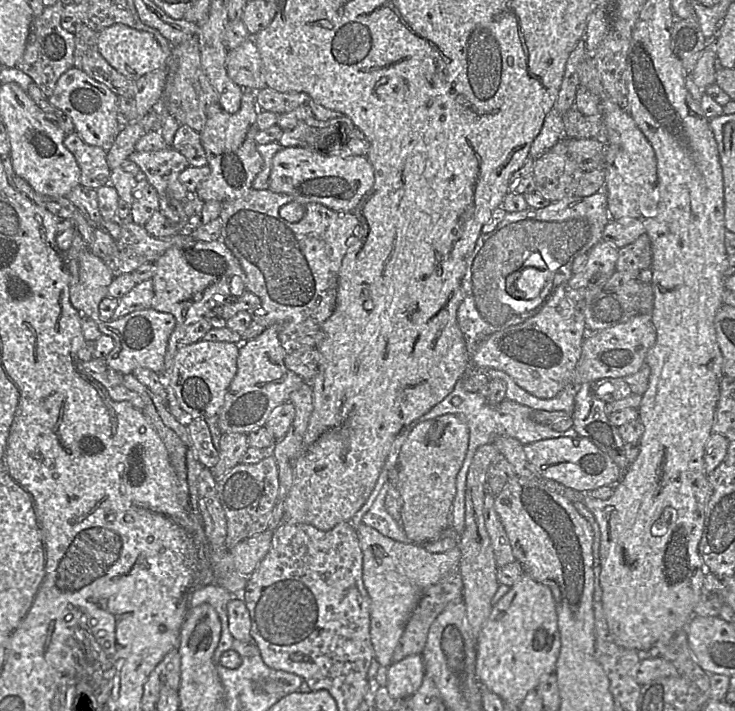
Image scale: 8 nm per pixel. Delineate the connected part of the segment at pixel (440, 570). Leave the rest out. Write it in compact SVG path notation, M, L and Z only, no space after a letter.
M353 520L352 524L363 553L363 583L370 598L370 637L374 660L381 667L388 667L392 665L394 650L406 624L427 589L458 568L459 550L455 548L436 554L423 545L388 538L360 520Z

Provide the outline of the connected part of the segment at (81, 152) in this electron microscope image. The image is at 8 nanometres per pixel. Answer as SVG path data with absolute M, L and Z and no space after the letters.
M76 132L66 135L64 145L79 165L80 185L98 189L109 184L112 170L107 162L106 148L85 143Z

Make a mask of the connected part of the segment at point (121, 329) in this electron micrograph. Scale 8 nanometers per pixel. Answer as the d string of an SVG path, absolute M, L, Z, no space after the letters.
M152 308L131 312L115 320L96 322L100 332L114 340L114 348L105 358L106 364L121 374L132 374L136 368L147 368L160 373L168 347L169 337L175 327L175 318L168 312Z

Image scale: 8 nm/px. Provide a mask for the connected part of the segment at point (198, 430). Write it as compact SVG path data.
M189 420L186 427L189 438L188 450L203 467L215 467L219 461L219 450L214 446L206 420Z

